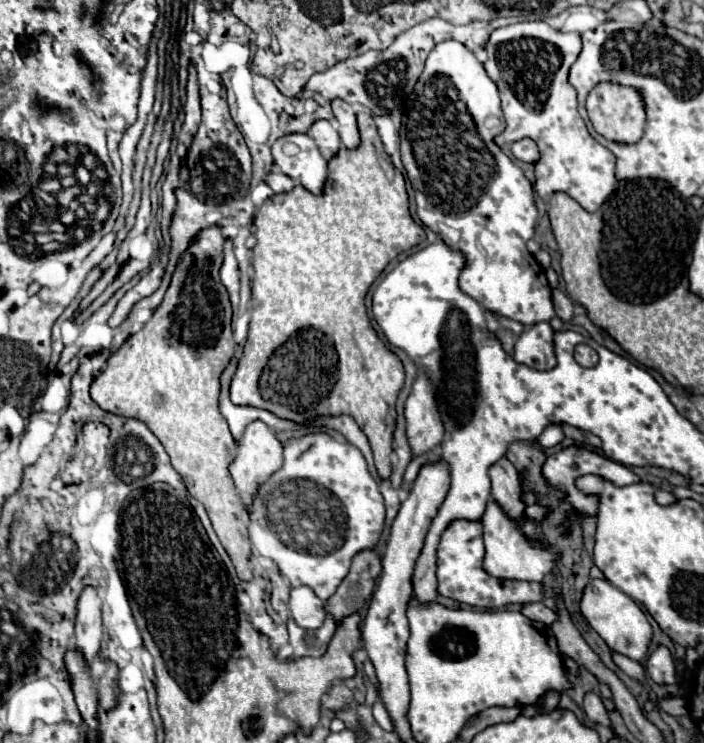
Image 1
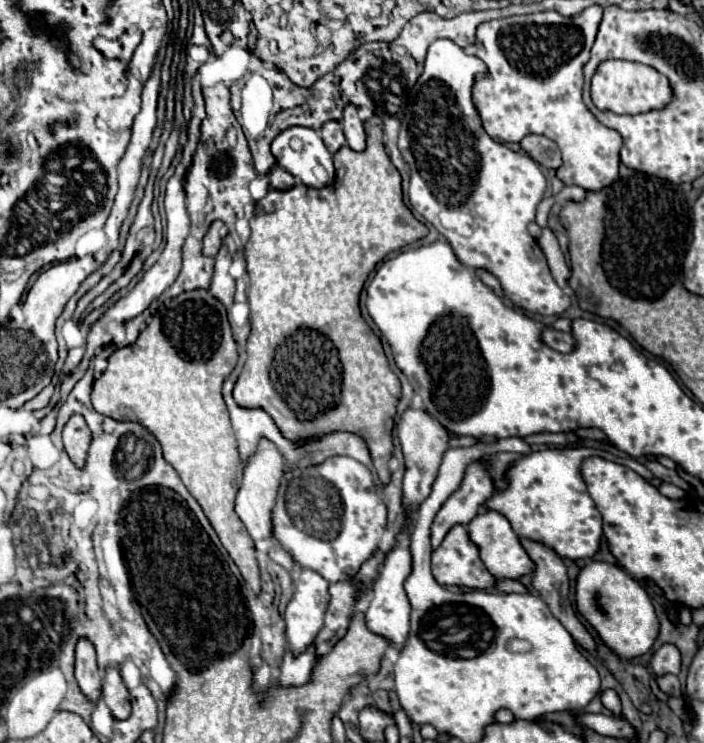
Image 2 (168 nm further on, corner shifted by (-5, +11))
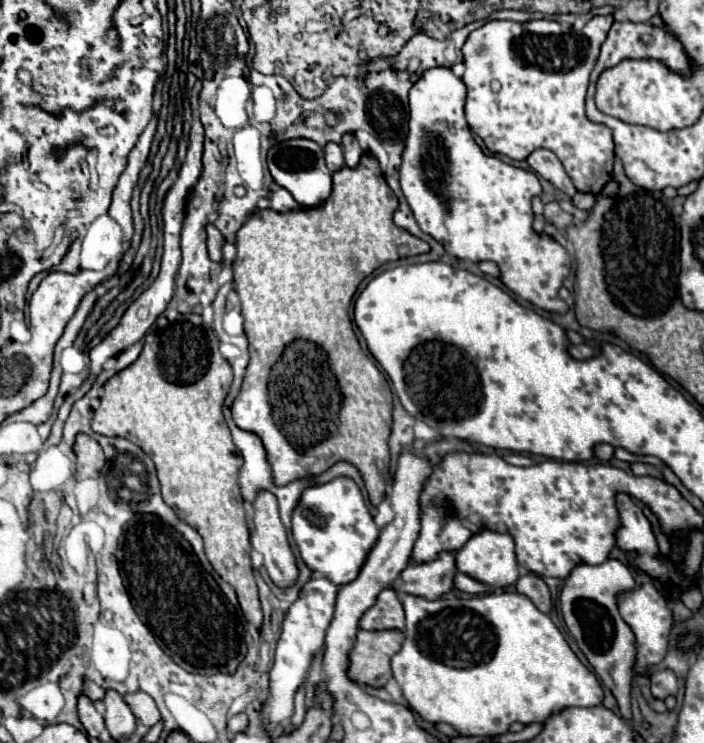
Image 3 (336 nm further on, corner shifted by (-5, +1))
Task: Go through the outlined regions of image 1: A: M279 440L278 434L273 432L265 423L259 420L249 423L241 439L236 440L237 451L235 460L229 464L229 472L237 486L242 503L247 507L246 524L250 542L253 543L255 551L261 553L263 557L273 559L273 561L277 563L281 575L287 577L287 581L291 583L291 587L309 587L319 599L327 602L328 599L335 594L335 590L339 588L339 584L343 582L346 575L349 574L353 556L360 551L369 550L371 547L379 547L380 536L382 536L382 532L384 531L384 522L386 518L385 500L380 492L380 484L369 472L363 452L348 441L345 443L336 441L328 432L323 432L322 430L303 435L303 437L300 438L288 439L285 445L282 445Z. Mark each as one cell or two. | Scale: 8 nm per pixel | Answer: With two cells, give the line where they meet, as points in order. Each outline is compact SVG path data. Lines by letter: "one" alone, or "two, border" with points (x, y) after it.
A: two, border (284, 445), (281, 465), (256, 489), (247, 507)

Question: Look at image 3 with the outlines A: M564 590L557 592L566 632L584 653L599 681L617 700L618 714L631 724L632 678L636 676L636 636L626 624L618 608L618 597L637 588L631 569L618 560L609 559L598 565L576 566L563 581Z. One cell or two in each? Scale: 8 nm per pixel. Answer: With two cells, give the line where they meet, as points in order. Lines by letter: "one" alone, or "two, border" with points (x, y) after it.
A: one

